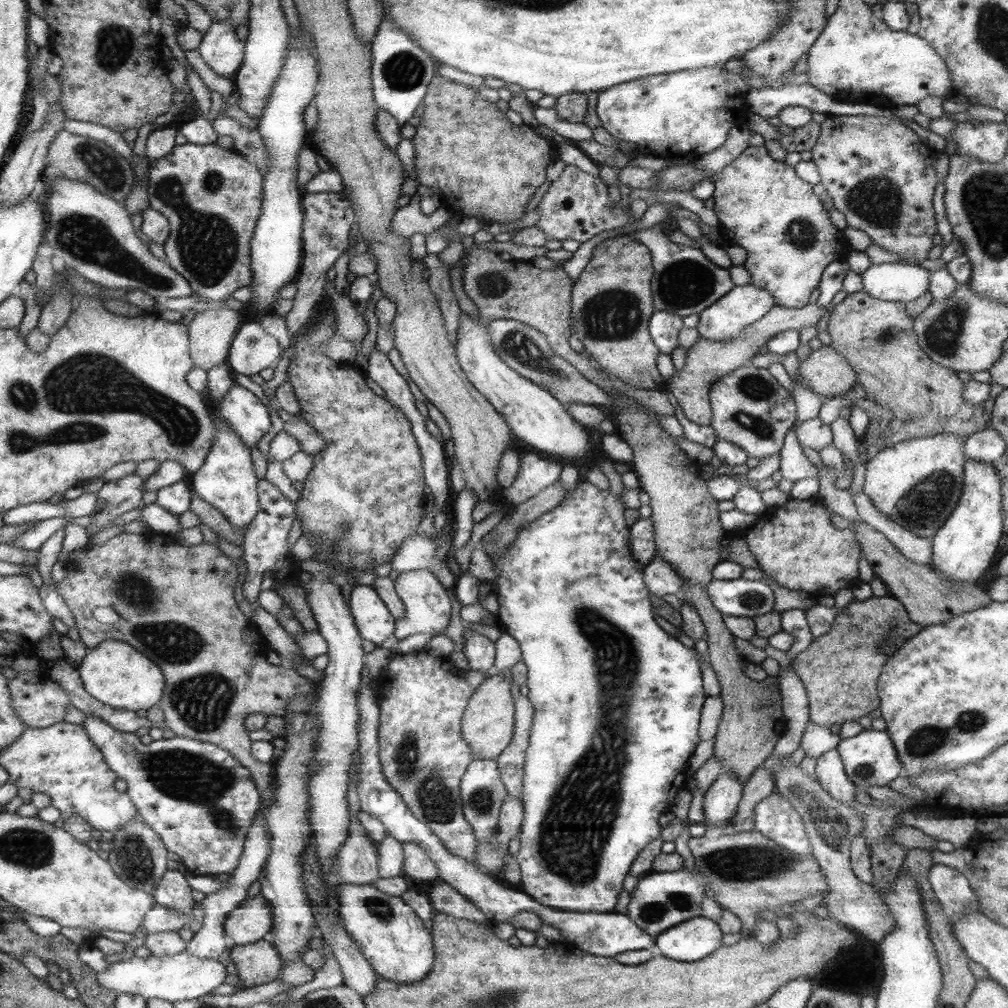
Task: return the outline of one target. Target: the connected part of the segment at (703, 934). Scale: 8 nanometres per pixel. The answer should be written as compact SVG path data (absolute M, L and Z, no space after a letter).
M696 916L657 934L653 949L675 961L701 961L722 945L722 935L718 923Z

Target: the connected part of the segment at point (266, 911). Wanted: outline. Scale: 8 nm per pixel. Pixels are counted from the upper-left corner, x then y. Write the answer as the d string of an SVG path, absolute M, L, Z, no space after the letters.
M261 893L243 899L241 905L227 912L223 920L223 933L231 938L230 945L251 944L268 938L270 929L270 906Z

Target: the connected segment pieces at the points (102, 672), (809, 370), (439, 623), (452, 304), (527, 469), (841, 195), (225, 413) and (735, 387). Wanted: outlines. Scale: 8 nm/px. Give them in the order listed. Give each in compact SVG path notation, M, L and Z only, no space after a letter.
M109 639L92 649L78 668L88 694L109 706L144 712L158 704L161 699L164 678L161 669L143 654L139 654L131 644Z
M829 345L813 350L799 362L797 375L806 389L823 398L845 393L858 382L857 374L847 359Z
M427 569L399 573L393 582L395 593L405 606L405 617L395 621L394 634L387 640L389 648L392 641L401 640L417 633L443 633L443 628L448 626L451 620L451 600L447 598L437 578Z
M427 252L422 258L422 262L430 274L427 280L429 290L435 298L435 304L442 311L442 321L445 323L447 334L450 336L450 340L454 342L461 312L457 302L455 302L453 288L451 288L450 270L447 270L447 267L438 259L437 254Z
M528 452L520 458L517 474L511 486L502 488L501 497L511 506L525 502L558 480L562 463L541 453Z
M828 115L824 122L820 123L820 136L815 142L814 148L810 151L811 161L815 164L820 181L818 182L825 192L831 197L832 207L843 214L845 217L846 226L849 228L856 228L862 230L867 234L871 243L885 249L891 253L897 253L899 262L916 262L929 258L928 251L931 248L931 236L935 234L935 220L933 220L933 208L931 208L931 196L933 196L933 188L935 188L935 172L933 172L933 158L937 156L933 154L927 146L921 144L921 140L917 138L917 134L913 134L911 130L900 122L897 117L886 118L885 116L838 116Z
M234 384L221 399L219 412L225 426L250 449L271 426L268 408L269 405L250 390Z
M745 364L729 372L709 386L709 401L711 413L711 428L715 436L719 436L725 442L731 442L744 450L748 457L763 458L771 456L779 450L785 440L785 434L791 429L796 421L795 402L775 378L769 374L766 368L757 368L751 364Z

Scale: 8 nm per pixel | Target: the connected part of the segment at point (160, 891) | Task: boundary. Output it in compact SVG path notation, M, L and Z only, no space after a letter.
M170 866L161 875L161 880L153 889L153 902L173 911L189 913L195 904L191 897L191 888L185 880L185 873Z

